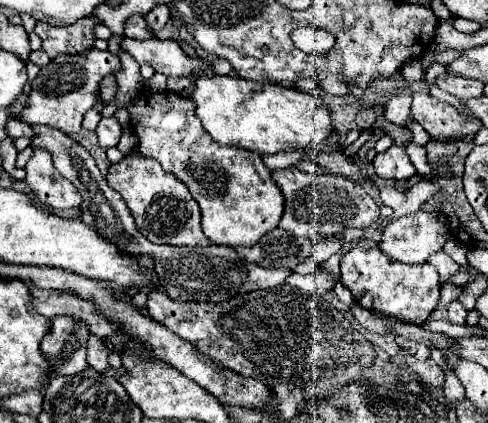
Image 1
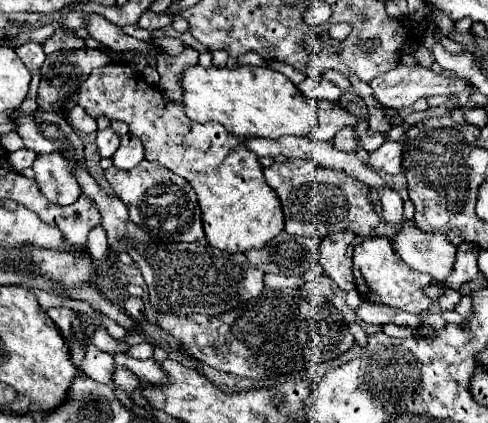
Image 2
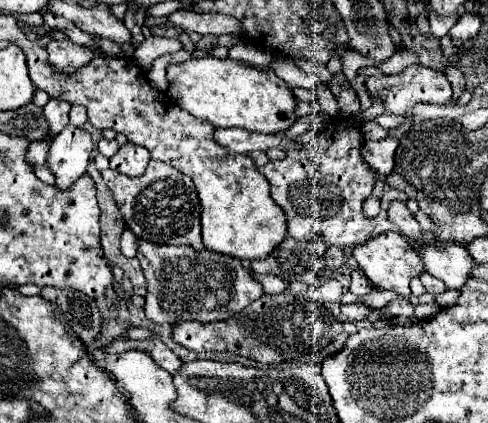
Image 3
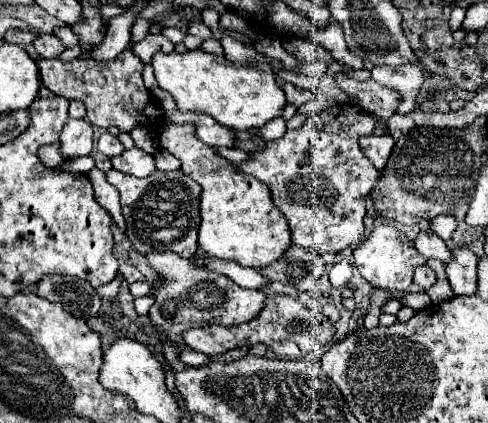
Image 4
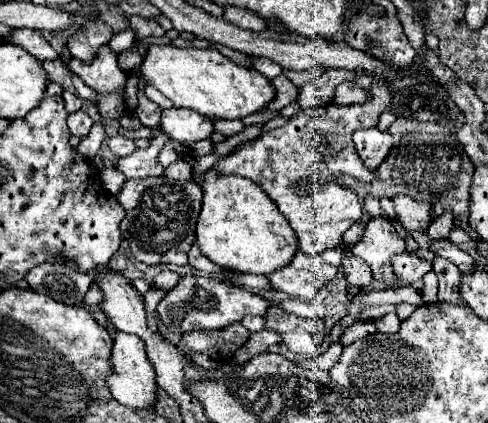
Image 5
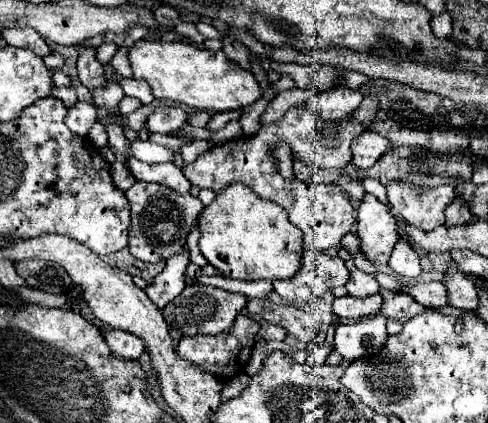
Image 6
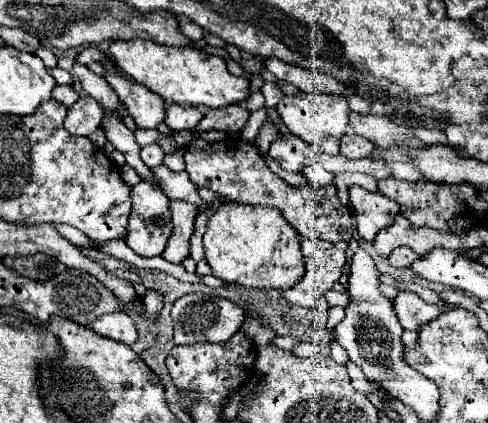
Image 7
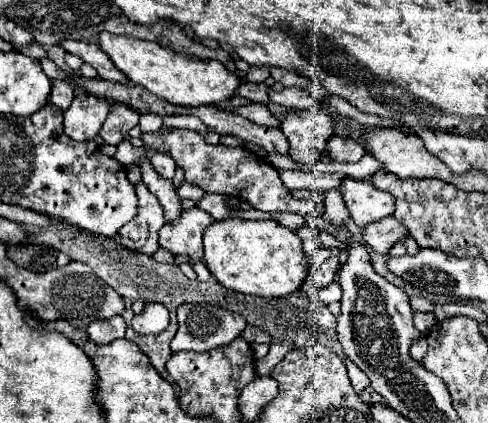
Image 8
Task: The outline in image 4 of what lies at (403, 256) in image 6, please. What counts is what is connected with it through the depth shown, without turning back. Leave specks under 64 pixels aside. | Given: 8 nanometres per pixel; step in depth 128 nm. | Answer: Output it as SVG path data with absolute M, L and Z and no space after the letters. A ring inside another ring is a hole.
M424 264L422 268L414 268L414 282L422 290L428 290L436 282L436 274L434 274L434 270L428 264Z

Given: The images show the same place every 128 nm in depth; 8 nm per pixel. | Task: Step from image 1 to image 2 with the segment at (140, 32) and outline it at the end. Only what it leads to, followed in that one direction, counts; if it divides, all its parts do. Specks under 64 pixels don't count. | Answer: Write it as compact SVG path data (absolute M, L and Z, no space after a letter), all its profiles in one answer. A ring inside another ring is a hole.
M144 12L142 16L140 16L140 20L138 20L138 26L140 28L146 28L148 32L154 32L154 30L162 30L162 28L166 28L166 26L170 26L172 24L172 14L170 12L164 12L164 14L154 14L154 12Z

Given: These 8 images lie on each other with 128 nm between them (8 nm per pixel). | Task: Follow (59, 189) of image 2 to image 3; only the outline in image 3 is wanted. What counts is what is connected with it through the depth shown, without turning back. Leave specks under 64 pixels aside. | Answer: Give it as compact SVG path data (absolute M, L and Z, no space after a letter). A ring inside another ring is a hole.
M68 124L50 144L48 152L48 168L56 174L56 186L68 188L76 182L90 162L92 154L92 136L84 128L76 128Z

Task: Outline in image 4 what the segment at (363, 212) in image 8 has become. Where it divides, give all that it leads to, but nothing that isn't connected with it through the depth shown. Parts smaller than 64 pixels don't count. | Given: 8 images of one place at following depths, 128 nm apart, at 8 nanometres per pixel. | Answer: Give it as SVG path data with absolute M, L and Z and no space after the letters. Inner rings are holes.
M380 224L380 226L376 226L370 232L368 240L364 240L360 246L356 246L356 250L354 250L354 264L356 264L358 272L374 288L392 290L392 292L402 294L412 284L412 268L420 266L420 264L426 264L426 258L422 258L422 254L418 254L418 250L404 236L404 232L400 232L392 224Z

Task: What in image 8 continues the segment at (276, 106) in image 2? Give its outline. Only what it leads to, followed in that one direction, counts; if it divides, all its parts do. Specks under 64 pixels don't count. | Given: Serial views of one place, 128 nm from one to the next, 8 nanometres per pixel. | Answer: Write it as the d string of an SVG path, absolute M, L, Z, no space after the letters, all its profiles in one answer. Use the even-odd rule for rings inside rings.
M100 32L98 44L128 80L132 80L138 86L144 86L148 92L160 96L162 100L168 100L170 104L180 106L218 104L232 98L236 94L236 88L240 86L240 78L236 74L230 74L226 66L222 66L216 60L200 60L184 56L174 50L162 48L154 42L130 36L112 36L110 32Z

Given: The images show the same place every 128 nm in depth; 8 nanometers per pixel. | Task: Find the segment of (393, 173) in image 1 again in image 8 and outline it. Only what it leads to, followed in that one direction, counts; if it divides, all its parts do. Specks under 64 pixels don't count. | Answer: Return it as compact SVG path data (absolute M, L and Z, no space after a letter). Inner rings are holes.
M332 136L328 140L326 158L332 162L358 162L366 154L364 146L352 138L340 138Z

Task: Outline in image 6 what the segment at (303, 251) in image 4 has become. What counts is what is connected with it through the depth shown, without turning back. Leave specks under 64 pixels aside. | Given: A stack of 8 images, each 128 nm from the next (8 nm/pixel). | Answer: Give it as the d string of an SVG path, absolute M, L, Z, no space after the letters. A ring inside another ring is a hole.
M304 252L302 270L290 280L276 280L274 290L296 306L310 304L334 286L344 286L350 278L348 268L340 256L328 256L324 252Z

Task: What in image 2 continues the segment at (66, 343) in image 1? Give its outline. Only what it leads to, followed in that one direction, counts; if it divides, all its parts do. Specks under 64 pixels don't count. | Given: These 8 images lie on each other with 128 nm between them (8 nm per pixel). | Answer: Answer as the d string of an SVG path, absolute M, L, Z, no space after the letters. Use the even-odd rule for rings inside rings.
M48 308L46 314L56 322L56 326L60 328L62 336L66 338L70 352L72 352L72 362L76 366L80 366L86 346L92 344L92 336L96 332L96 324L88 314L80 314L76 310L70 308Z

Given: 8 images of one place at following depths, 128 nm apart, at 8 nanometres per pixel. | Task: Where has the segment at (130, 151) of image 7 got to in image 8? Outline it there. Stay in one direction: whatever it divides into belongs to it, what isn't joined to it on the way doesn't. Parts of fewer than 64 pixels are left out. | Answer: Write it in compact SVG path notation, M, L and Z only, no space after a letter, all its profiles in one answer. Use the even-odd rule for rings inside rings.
M142 158L140 160L140 168L142 168L142 182L146 182L148 190L152 194L158 196L164 212L166 212L166 220L176 220L180 214L182 214L182 208L180 208L180 198L172 186L170 180L164 180L162 176L156 174L156 170L152 168L152 164Z

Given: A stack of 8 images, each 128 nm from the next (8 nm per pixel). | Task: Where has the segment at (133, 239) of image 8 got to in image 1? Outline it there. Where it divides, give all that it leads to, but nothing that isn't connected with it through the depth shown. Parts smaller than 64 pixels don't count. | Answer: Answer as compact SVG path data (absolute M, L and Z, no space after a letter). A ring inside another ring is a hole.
M140 154L126 156L122 162L112 164L108 168L106 182L114 188L124 202L128 204L138 230L156 244L172 244L172 246L208 246L210 240L204 236L200 226L200 208L192 198L188 186L182 180L164 172L160 164L152 158L144 158Z

